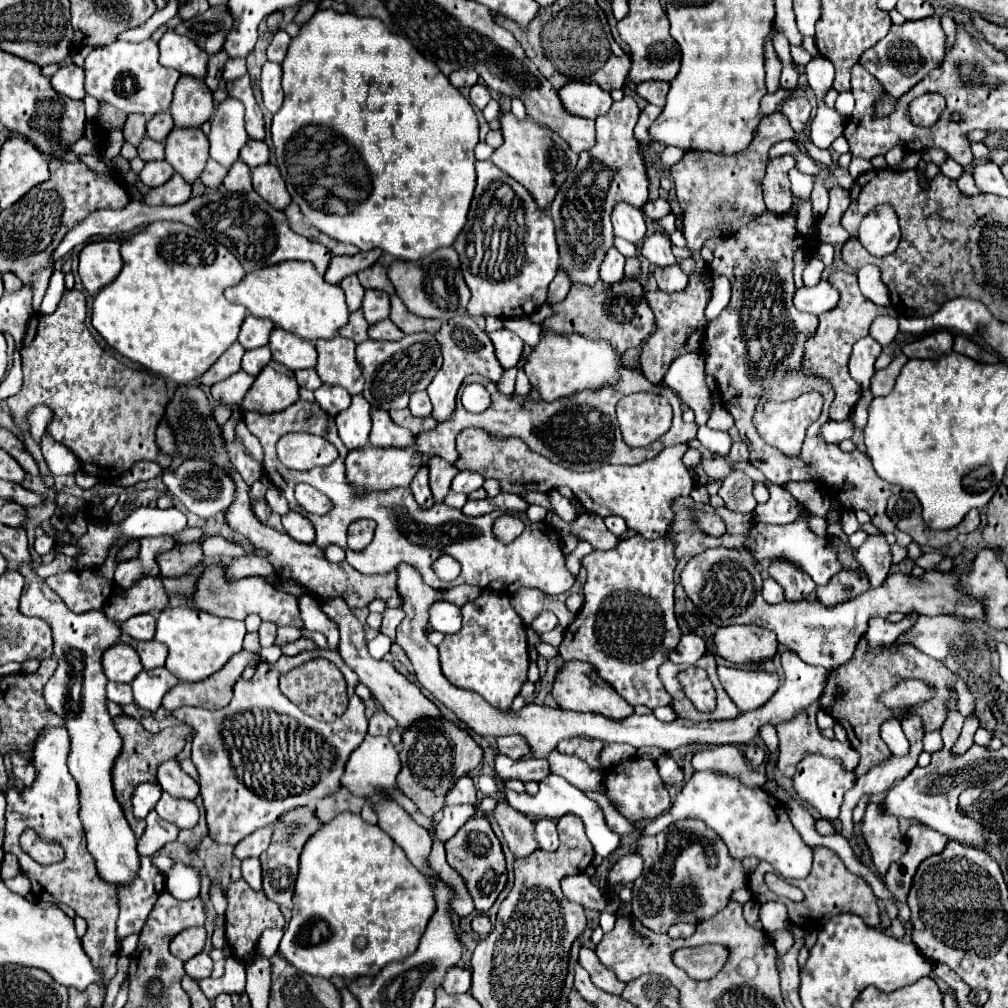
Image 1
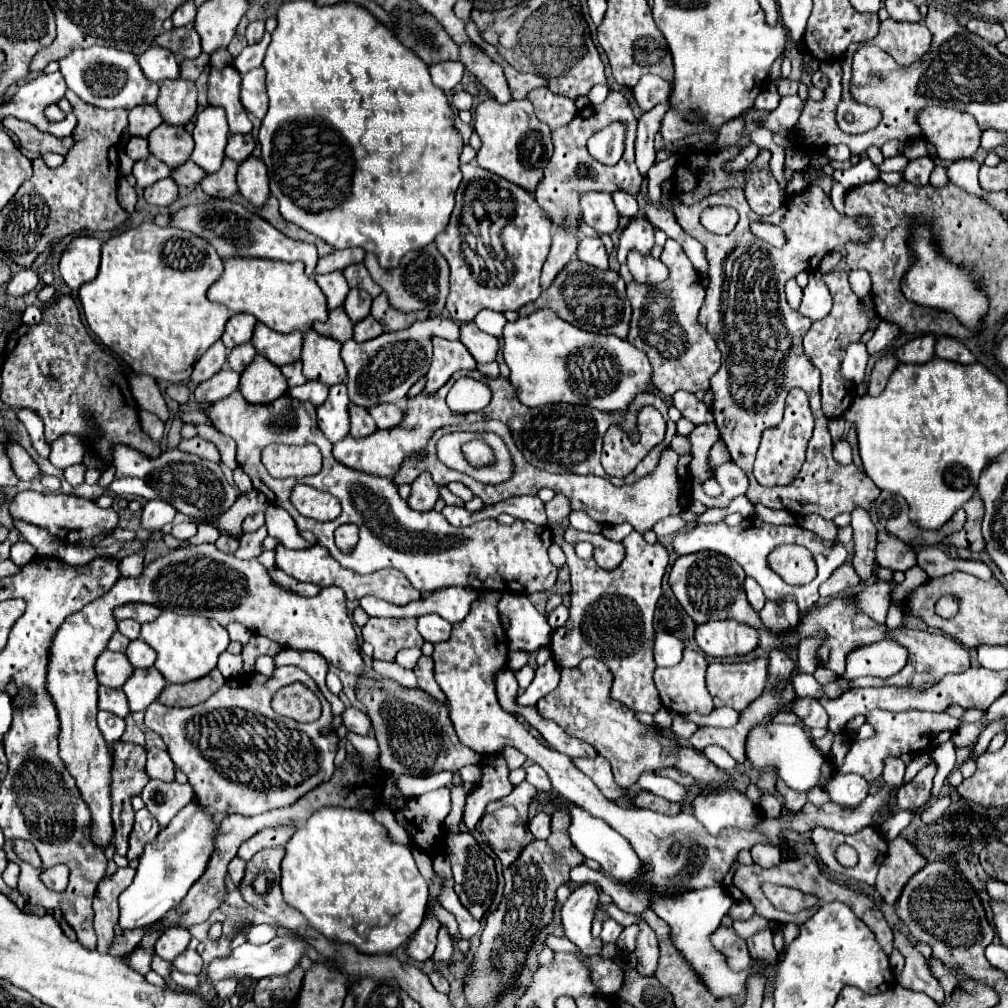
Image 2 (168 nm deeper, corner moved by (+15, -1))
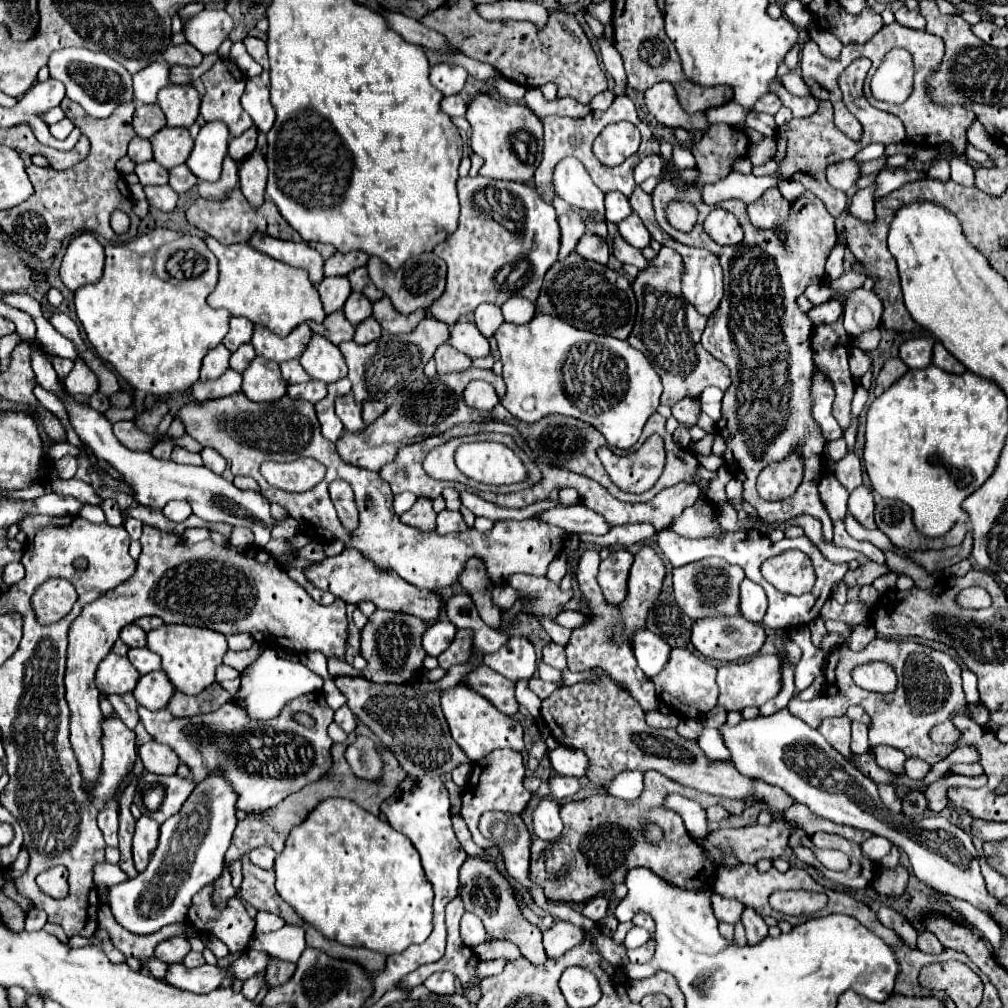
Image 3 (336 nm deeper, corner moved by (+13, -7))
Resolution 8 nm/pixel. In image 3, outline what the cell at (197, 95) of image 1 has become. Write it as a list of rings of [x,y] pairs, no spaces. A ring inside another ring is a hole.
[[[167,85],[159,91],[159,107],[169,127],[191,127],[199,117],[201,97],[193,85]]]

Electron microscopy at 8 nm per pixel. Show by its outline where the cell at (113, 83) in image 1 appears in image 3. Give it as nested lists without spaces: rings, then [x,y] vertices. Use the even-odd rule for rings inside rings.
[[[83,47],[59,49],[49,57],[47,67],[49,75],[65,85],[67,97],[79,103],[91,117],[107,117],[119,103],[133,99],[133,83],[129,71],[101,51],[89,51]]]

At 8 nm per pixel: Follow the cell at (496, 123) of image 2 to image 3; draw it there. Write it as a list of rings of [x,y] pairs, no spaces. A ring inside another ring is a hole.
[[[479,93],[469,101],[465,119],[471,123],[471,149],[485,161],[479,171],[483,177],[519,183],[533,179],[533,173],[539,167],[539,159],[543,155],[543,125],[529,107],[495,99],[489,93]]]

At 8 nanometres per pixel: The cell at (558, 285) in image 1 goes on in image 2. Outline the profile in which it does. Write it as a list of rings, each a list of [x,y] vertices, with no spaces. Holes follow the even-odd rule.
[[[561,229],[553,233],[551,253],[541,271],[541,289],[549,289],[549,285],[555,281],[559,271],[571,261],[571,255],[575,253],[575,249],[577,249],[577,239],[571,233]]]

